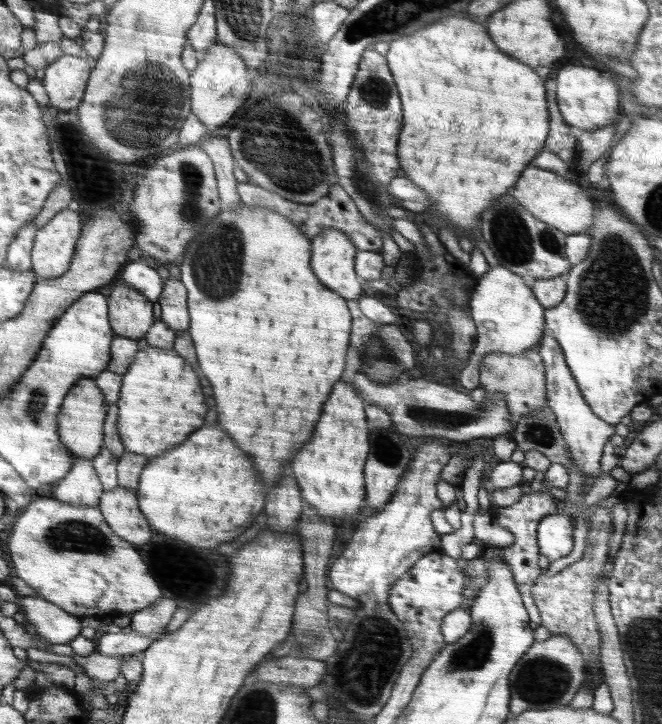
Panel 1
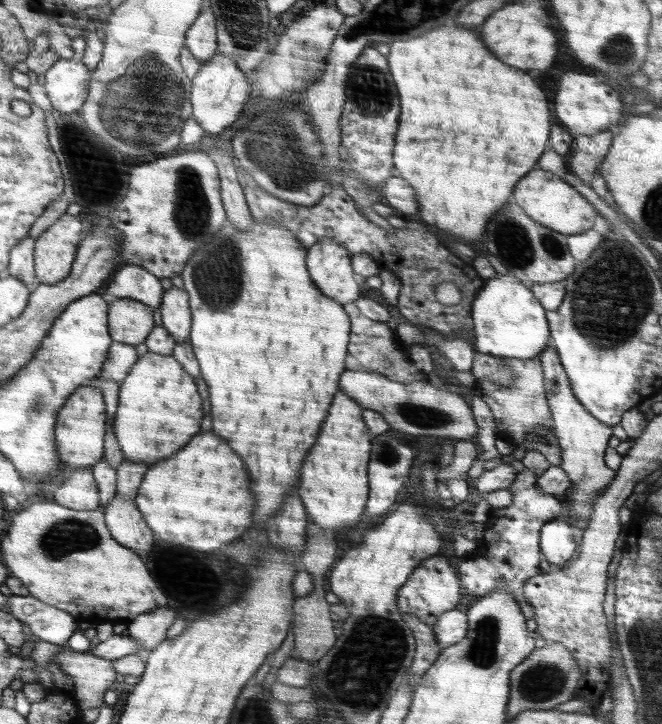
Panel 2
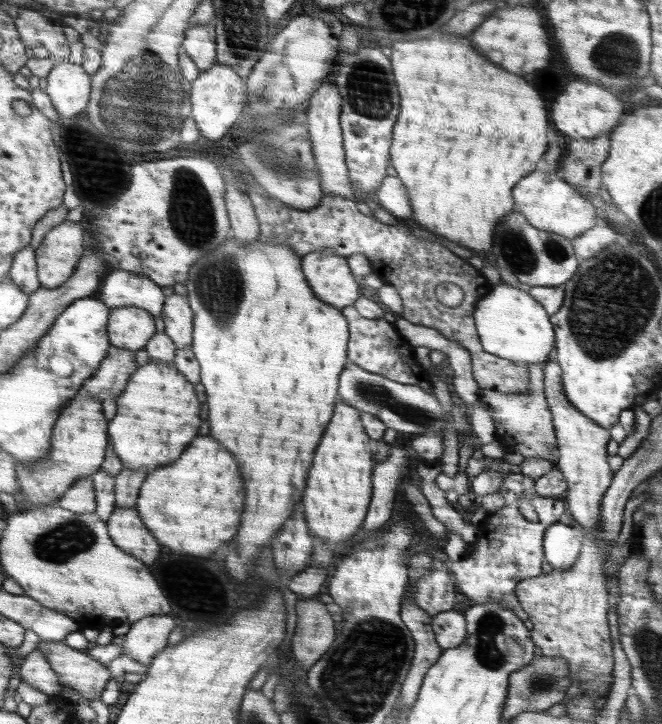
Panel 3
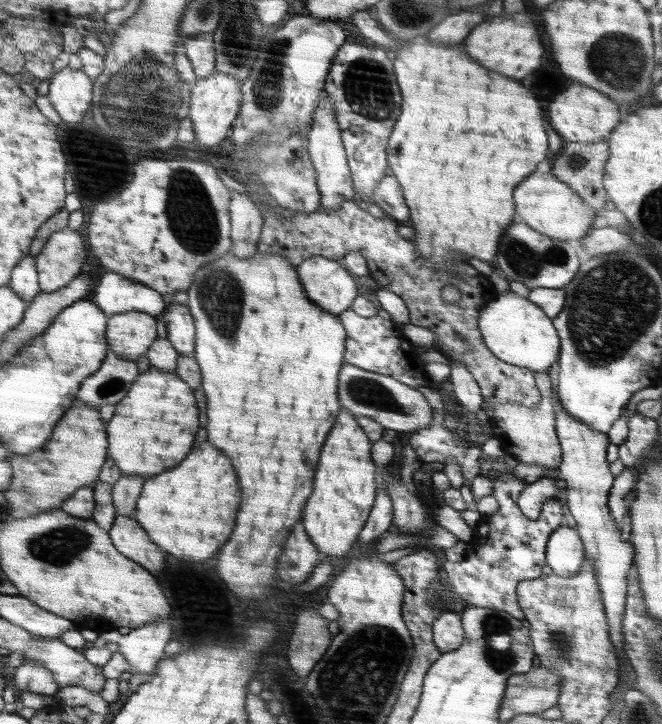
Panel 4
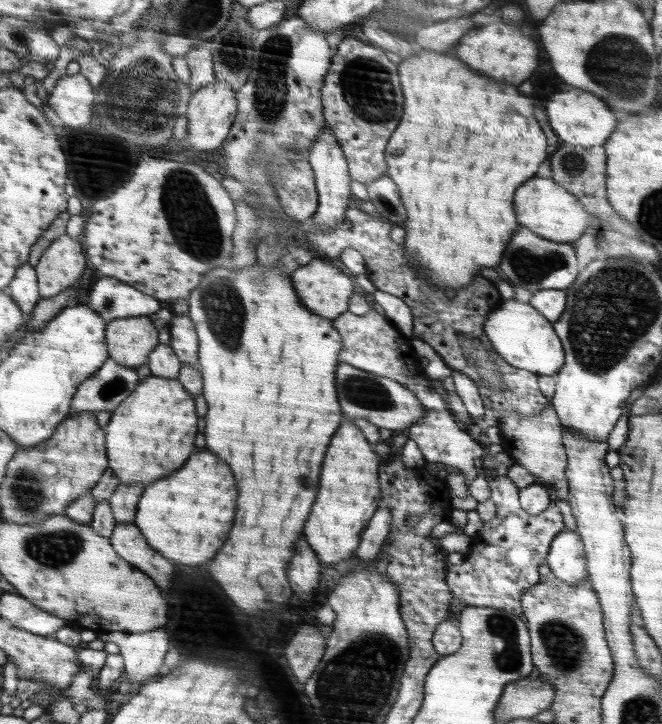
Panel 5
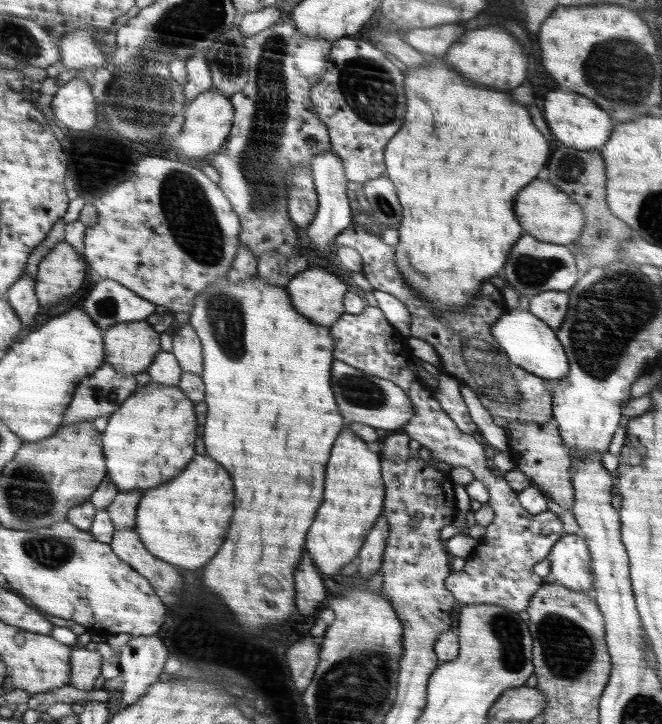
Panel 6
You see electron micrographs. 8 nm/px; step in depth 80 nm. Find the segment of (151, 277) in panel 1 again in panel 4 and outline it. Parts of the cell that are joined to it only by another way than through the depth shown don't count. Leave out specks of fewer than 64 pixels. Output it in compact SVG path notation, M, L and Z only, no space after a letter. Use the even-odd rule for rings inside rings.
M110 271L102 273L92 302L107 315L141 310L152 316L158 316L167 307L159 292L141 282Z

